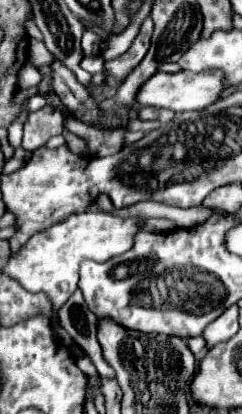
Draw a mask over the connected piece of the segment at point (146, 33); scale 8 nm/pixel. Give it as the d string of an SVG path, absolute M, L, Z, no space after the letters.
M151 16L145 18L145 22L141 24L141 30L137 34L137 38L133 40L131 48L121 56L121 58L115 58L111 62L105 62L105 84L109 88L119 88L125 78L133 72L135 66L139 66L139 62L145 58L147 50L149 50L149 42L151 42L151 36L153 36L153 20Z

